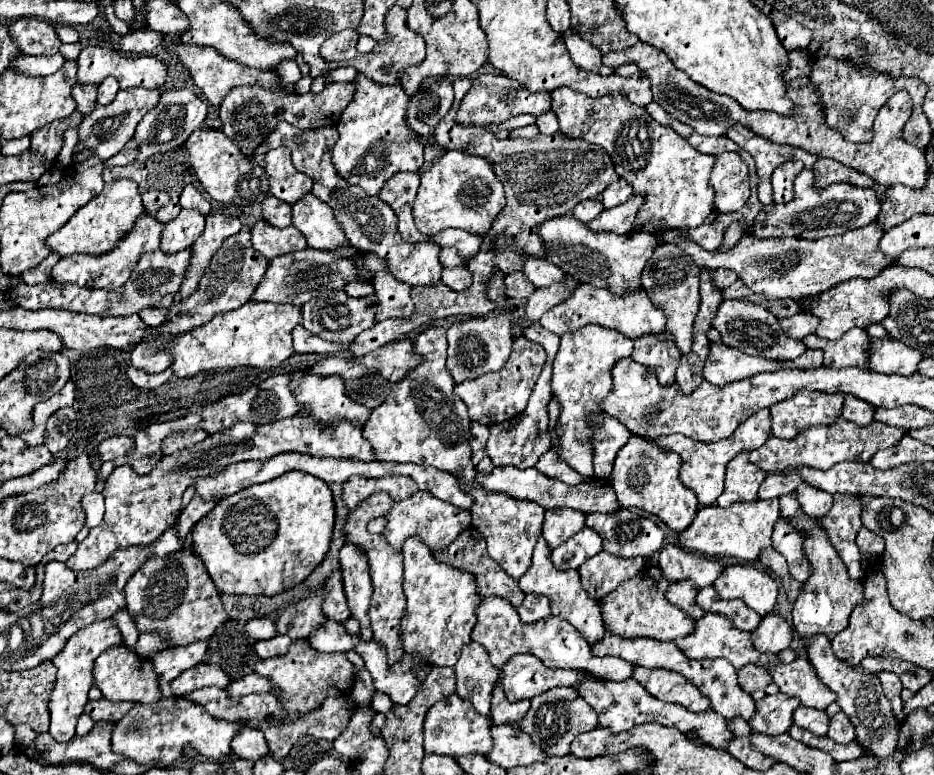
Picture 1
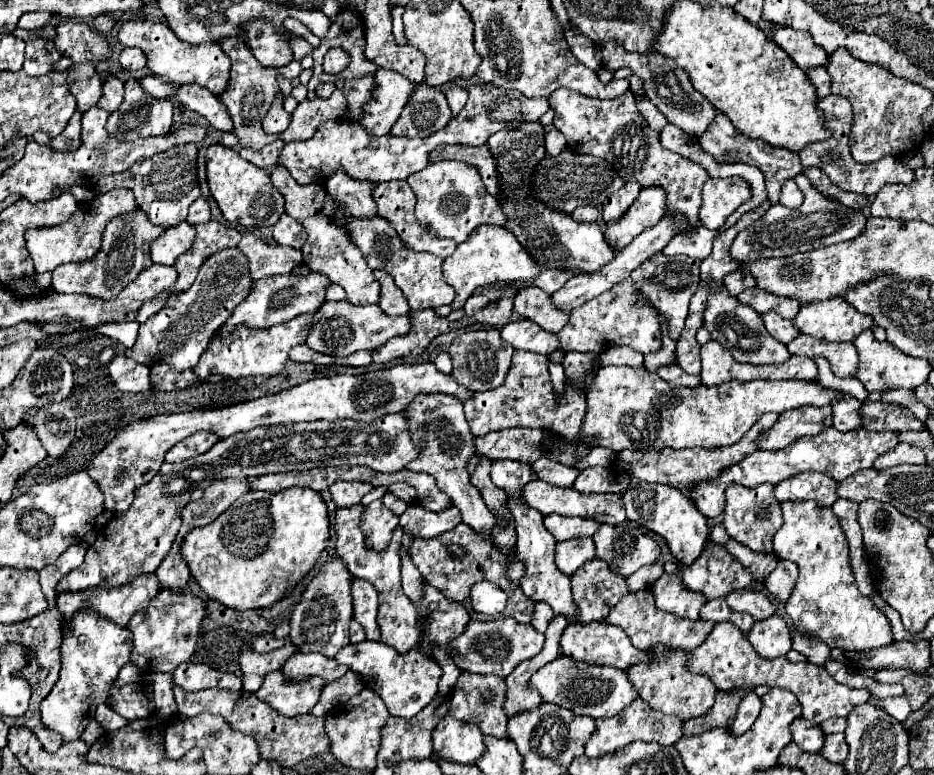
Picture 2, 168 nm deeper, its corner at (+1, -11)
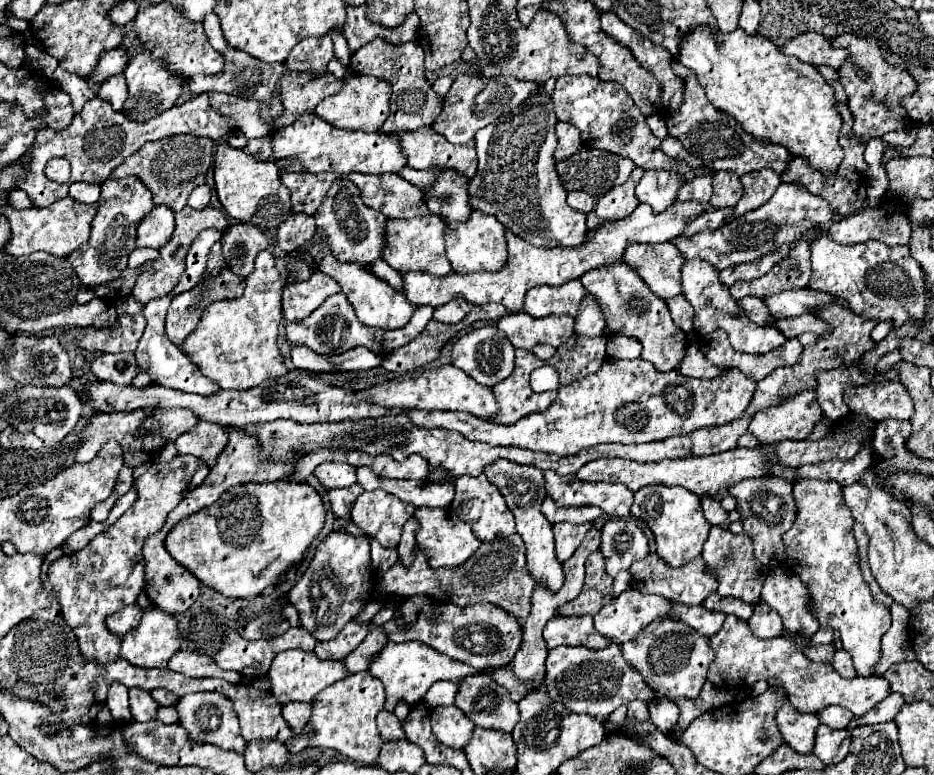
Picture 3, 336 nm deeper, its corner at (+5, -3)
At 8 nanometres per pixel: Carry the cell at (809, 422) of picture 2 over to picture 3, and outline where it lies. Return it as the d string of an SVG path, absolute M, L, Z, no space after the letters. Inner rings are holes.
M804 391L782 405L760 411L752 419L748 433L752 433L762 445L780 439L806 439L820 419L822 409L816 401L816 393Z

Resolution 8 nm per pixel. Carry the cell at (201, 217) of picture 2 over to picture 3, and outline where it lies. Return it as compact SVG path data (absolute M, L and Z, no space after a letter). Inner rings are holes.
M208 185L196 187L188 197L188 205L194 209L204 209L208 205L208 201L210 201L210 187Z

